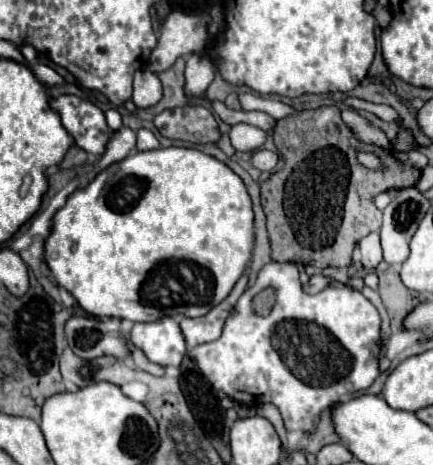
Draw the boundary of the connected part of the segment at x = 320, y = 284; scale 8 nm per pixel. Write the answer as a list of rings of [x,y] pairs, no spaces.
[[[314,274],[314,276],[310,276],[310,282],[302,286],[302,290],[304,290],[306,294],[316,294],[316,292],[324,290],[328,284],[330,284],[330,278],[324,278],[324,276],[320,276],[320,274]]]

